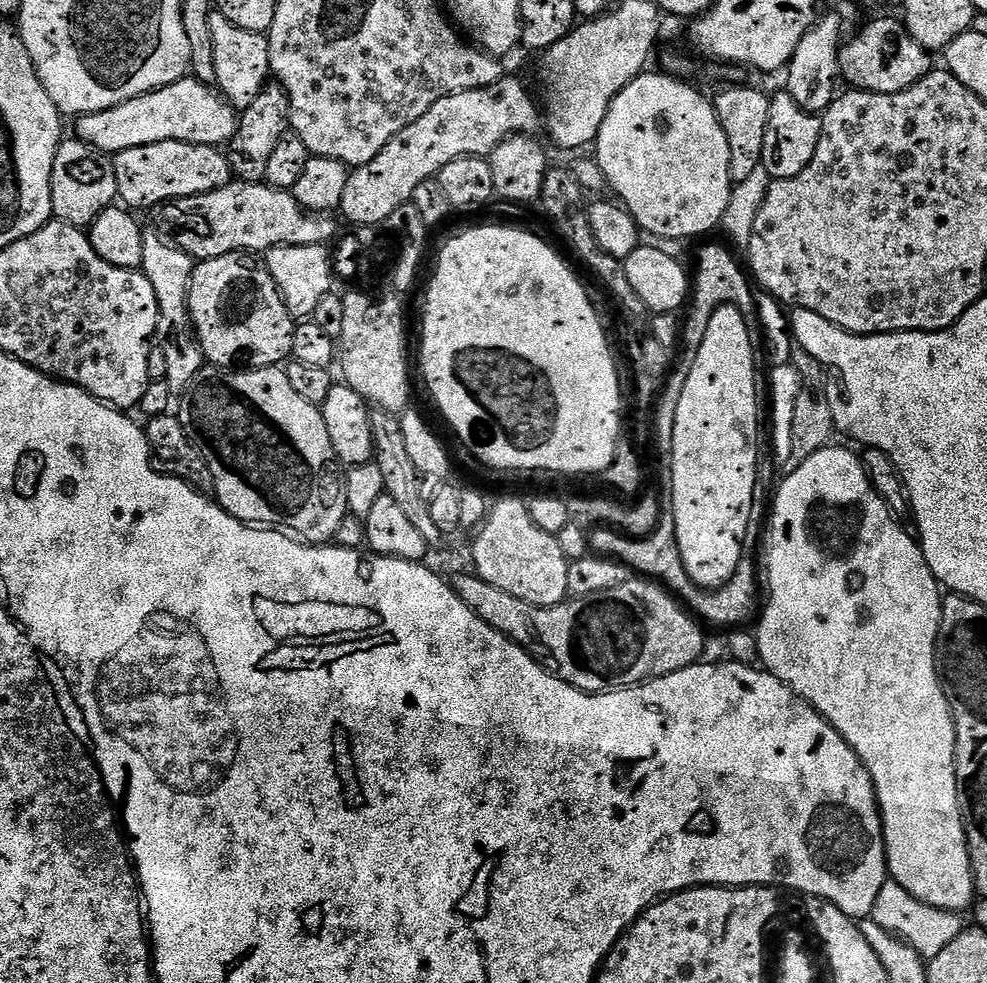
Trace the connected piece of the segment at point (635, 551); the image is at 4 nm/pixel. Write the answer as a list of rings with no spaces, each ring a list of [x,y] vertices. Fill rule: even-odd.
[[[670,510],[660,513],[660,523],[652,533],[643,538],[633,538],[616,530],[596,530],[590,536],[590,548],[593,553],[605,558],[615,558],[621,564],[644,578],[659,582],[673,597],[683,598],[689,595],[690,581],[678,550],[678,538],[674,526],[674,514]]]

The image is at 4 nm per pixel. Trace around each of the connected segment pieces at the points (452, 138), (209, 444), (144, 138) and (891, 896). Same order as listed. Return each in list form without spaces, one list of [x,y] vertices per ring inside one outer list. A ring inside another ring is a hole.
[[[512,74],[485,88],[456,92],[434,102],[418,122],[410,122],[402,134],[394,134],[378,158],[370,158],[370,162],[349,171],[339,215],[360,228],[383,225],[398,206],[411,201],[422,182],[439,177],[442,166],[450,166],[450,162],[467,156],[487,158],[511,136],[539,133],[542,112],[538,104],[537,108],[527,86]]]
[[[205,366],[202,370],[198,370],[198,374],[194,374],[194,382],[190,382],[190,386],[186,386],[186,390],[179,397],[178,408],[179,404],[180,424],[186,430],[190,442],[194,442],[194,446],[202,454],[202,458],[212,475],[214,499],[224,511],[230,513],[235,520],[242,521],[243,524],[275,526],[277,529],[287,530],[309,546],[324,546],[335,541],[338,525],[342,523],[344,516],[349,515],[346,494],[344,493],[342,465],[336,459],[334,446],[330,446],[330,433],[326,430],[326,422],[322,418],[319,407],[306,402],[306,398],[301,398],[290,387],[290,382],[286,378],[283,367],[225,370],[215,366]]]
[[[185,78],[173,84],[167,84],[165,88],[155,88],[153,92],[130,98],[113,108],[107,108],[101,112],[84,113],[75,121],[75,135],[99,149],[100,152],[109,154],[130,150],[134,146],[150,146],[154,142],[167,140],[177,140],[187,144],[224,146],[234,138],[237,123],[237,109],[233,108],[215,87],[209,86],[203,80]]]
[[[891,878],[884,881],[882,890],[878,890],[878,902],[874,902],[871,919],[882,926],[882,930],[906,941],[925,961],[933,960],[942,950],[946,950],[946,946],[950,946],[950,942],[954,942],[954,938],[958,938],[958,934],[966,927],[965,921],[960,921],[961,913],[930,906],[914,898],[914,894],[907,892],[897,880]]]

